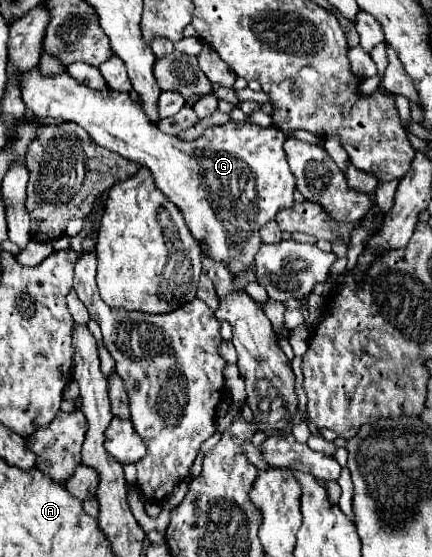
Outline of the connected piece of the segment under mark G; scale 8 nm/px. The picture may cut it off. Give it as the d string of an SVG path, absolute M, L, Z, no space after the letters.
M38 67L24 73L22 77L22 99L30 113L34 113L38 119L64 119L74 121L80 127L88 131L88 135L94 139L96 145L114 151L130 161L136 161L144 167L148 167L154 175L154 181L158 189L180 209L184 215L184 221L194 235L194 239L208 245L208 251L214 259L226 261L234 275L240 275L246 267L252 267L254 255L260 247L260 227L264 227L270 219L276 217L278 209L292 207L294 197L292 191L296 187L294 175L288 167L286 153L282 149L286 135L276 127L260 127L254 123L238 123L230 121L220 127L208 127L204 135L200 135L196 141L180 141L178 137L170 137L162 133L150 119L146 119L142 107L138 101L134 101L128 93L118 91L94 91L86 85L80 85L72 75L62 73L54 77L44 77Z

